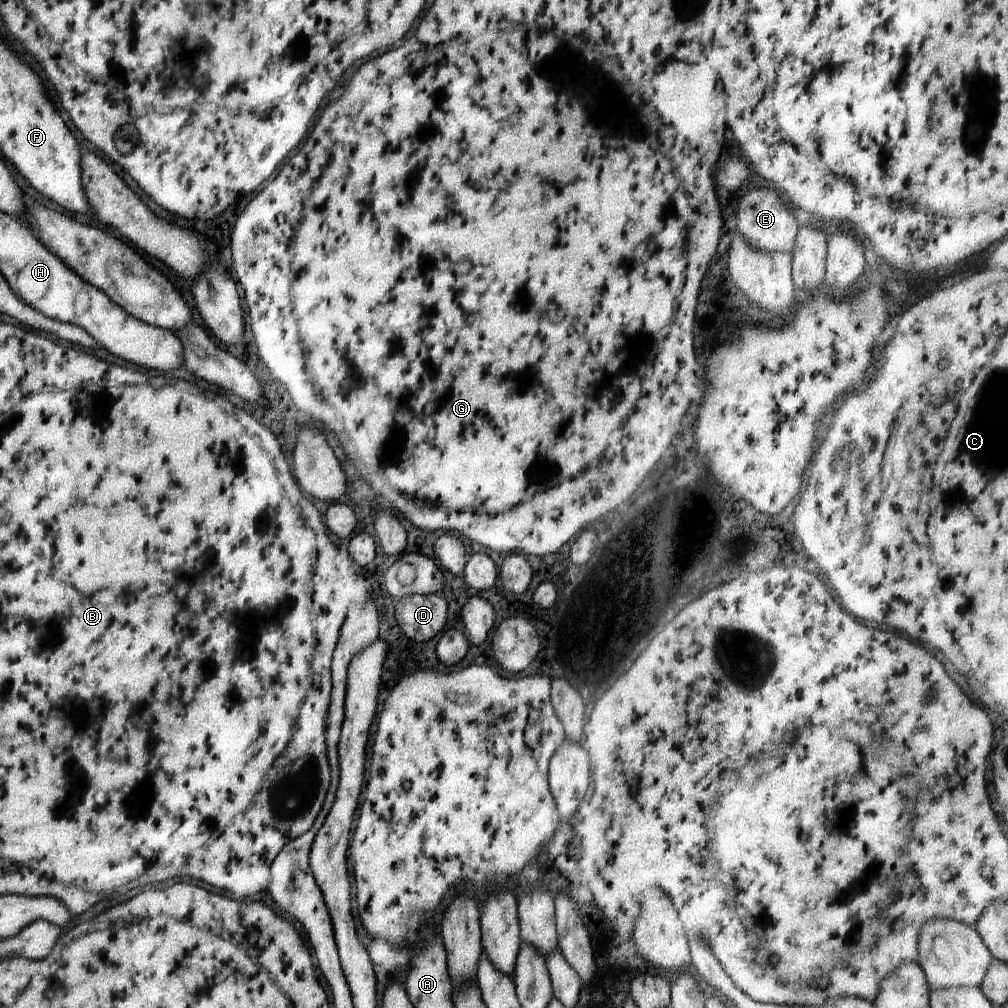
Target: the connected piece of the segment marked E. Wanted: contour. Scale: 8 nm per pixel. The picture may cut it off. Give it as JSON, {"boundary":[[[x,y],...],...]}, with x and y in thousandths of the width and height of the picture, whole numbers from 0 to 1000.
{"boundary":[[[746,187],[742,188],[730,208],[730,220],[732,220],[732,228],[736,230],[736,234],[742,239],[744,244],[754,248],[787,249],[787,242],[793,225],[790,224],[790,216],[786,214],[786,210],[780,206],[780,202],[776,200],[776,196],[764,188],[764,187]]]}

